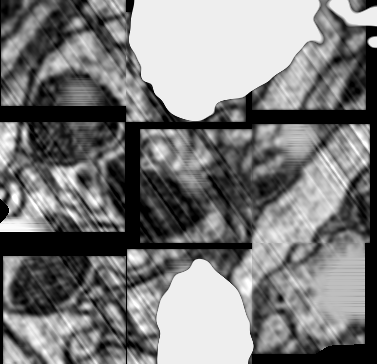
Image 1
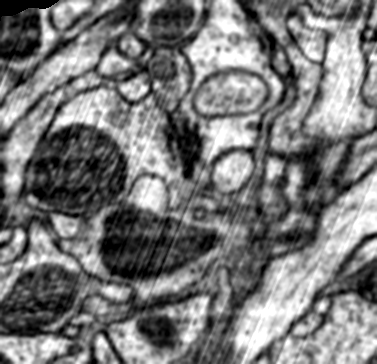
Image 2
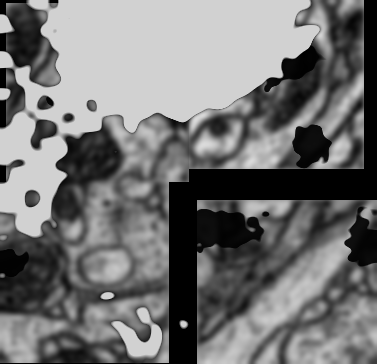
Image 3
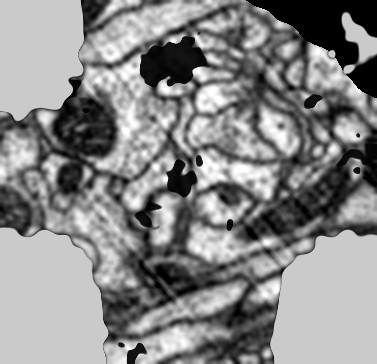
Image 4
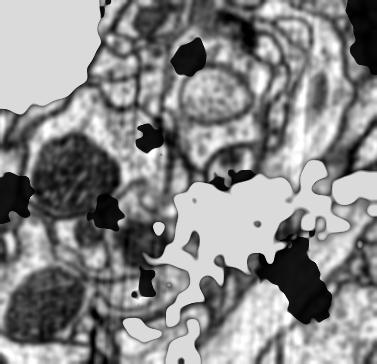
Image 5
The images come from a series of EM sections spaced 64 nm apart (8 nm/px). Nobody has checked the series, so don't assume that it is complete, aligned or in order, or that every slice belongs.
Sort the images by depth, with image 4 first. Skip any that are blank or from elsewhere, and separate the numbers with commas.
4, 3, 5, 1, 2

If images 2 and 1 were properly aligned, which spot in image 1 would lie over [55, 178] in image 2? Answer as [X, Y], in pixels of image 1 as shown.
[48, 131]

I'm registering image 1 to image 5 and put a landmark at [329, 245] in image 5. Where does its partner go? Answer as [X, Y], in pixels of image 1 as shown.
[323, 195]

